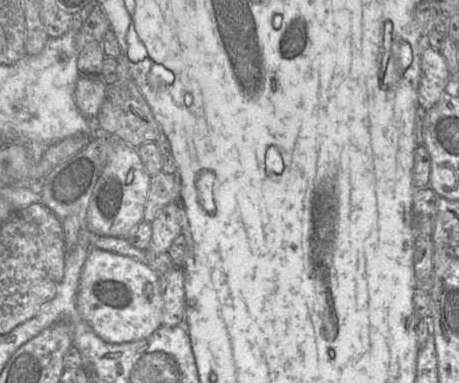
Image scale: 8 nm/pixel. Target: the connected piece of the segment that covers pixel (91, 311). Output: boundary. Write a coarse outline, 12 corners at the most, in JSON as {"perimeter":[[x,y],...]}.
{"perimeter":[[90,248],[76,304],[107,343],[162,326],[159,276]]}

